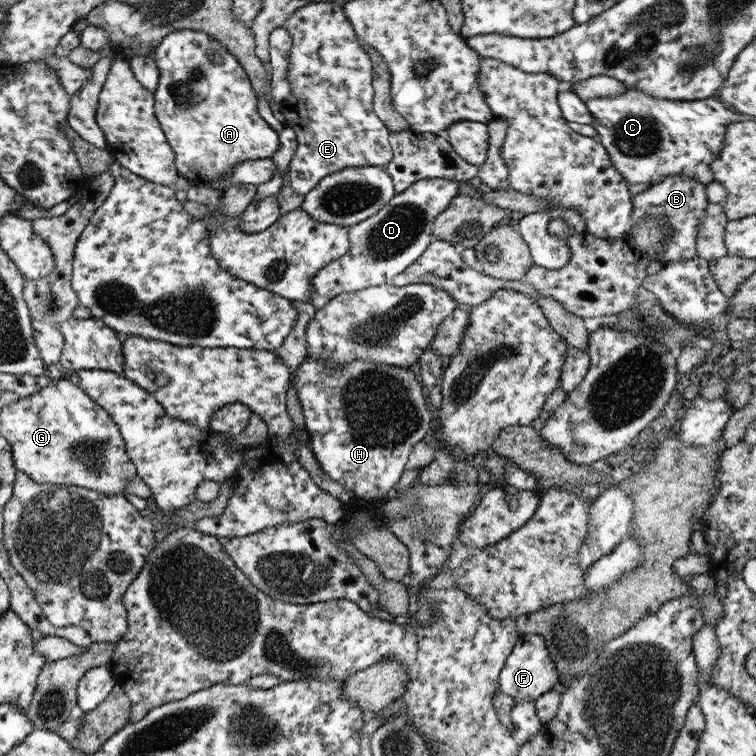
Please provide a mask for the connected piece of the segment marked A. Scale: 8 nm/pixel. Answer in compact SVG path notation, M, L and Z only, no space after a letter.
M198 30L176 31L162 38L152 57L160 74L154 94L155 115L175 153L179 175L189 179L192 185L211 186L212 180L227 174L236 164L271 158L278 151L279 134L260 116L256 91L246 71L220 41Z

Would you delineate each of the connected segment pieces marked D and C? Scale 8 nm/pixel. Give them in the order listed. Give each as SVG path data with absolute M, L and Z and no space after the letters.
M442 178L415 181L396 195L379 212L348 227L348 252L324 266L310 280L310 304L319 309L342 292L391 284L432 242L434 221L458 196L459 185Z
M626 86L622 96L594 97L586 100L585 104L594 116L592 126L600 137L602 147L607 151L614 169L628 185L654 185L675 175L708 185L714 181L711 164L720 155L729 125L740 122L740 114L714 96L702 100L660 100L630 86Z

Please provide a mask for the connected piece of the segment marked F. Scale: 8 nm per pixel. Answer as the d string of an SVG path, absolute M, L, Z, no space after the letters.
M520 635L499 674L499 690L510 699L511 705L522 700L536 701L546 692L561 687L562 683L563 680L548 653L545 641L539 635Z

